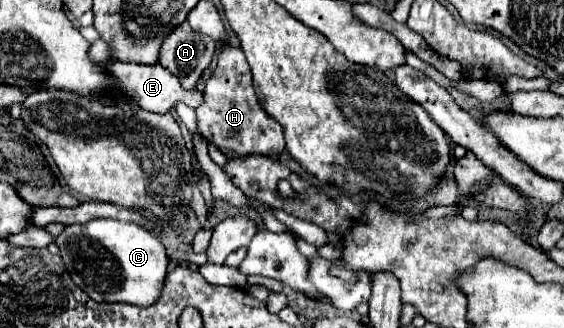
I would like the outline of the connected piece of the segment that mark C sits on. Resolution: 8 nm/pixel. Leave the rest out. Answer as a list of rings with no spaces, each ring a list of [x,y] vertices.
[[[99,218],[85,224],[65,226],[55,244],[59,246],[59,254],[73,282],[95,302],[127,302],[147,306],[159,298],[169,258],[159,238],[143,226]]]

